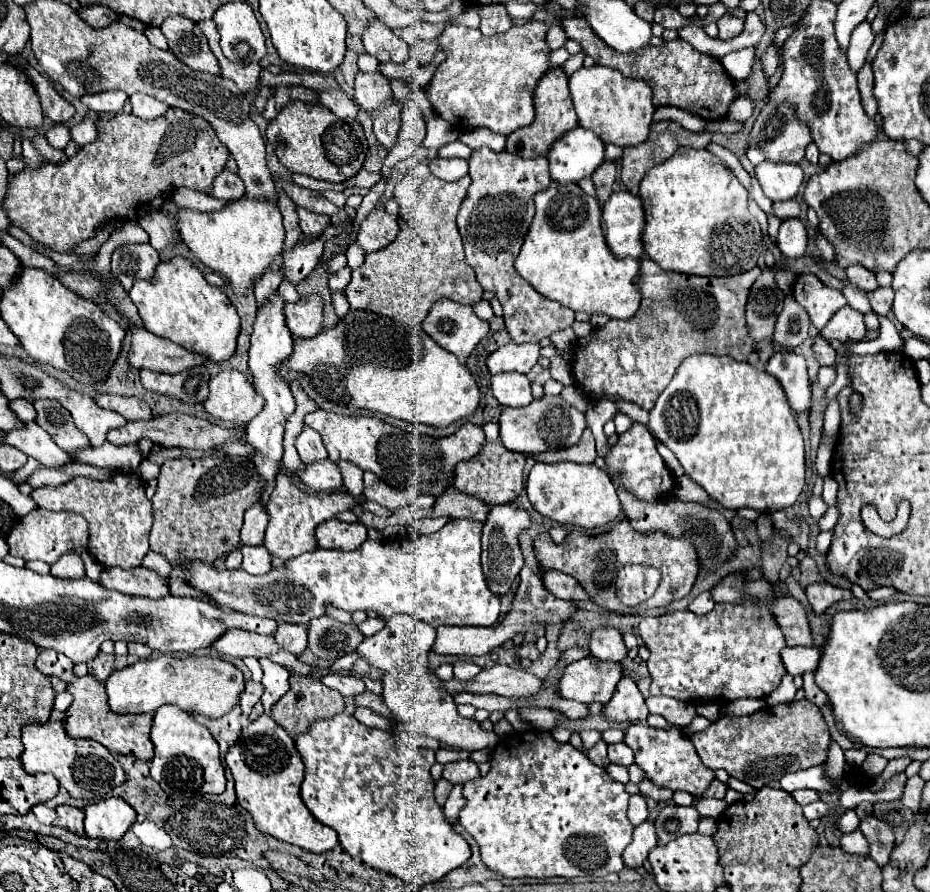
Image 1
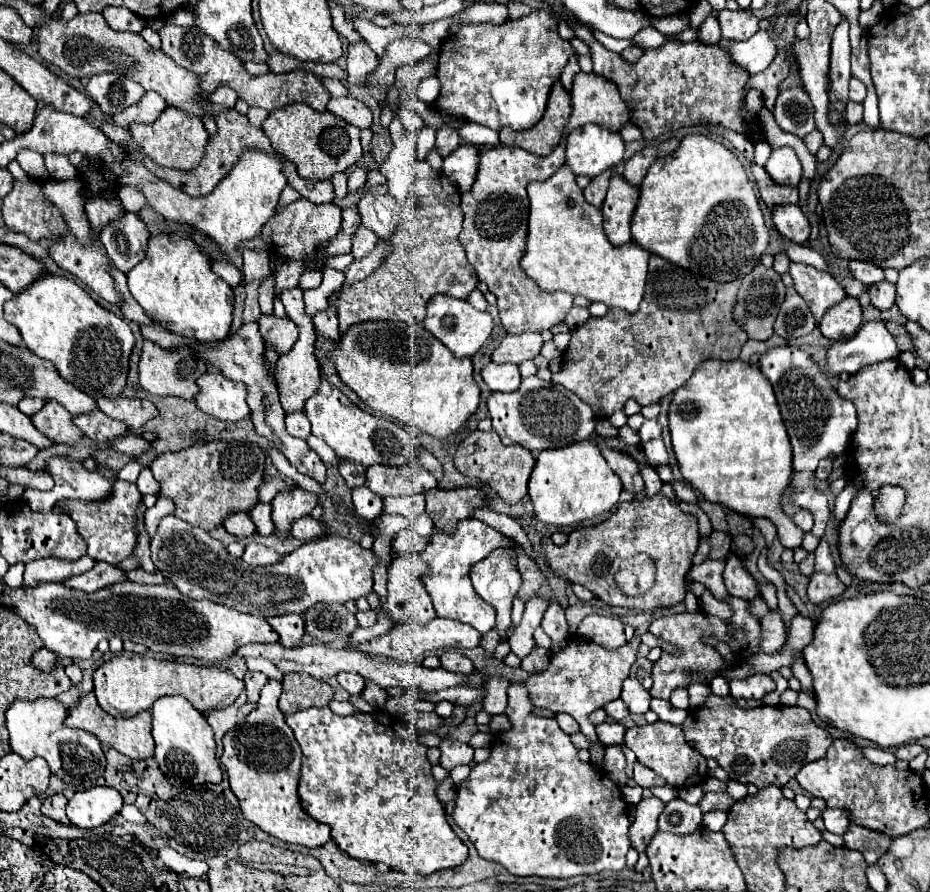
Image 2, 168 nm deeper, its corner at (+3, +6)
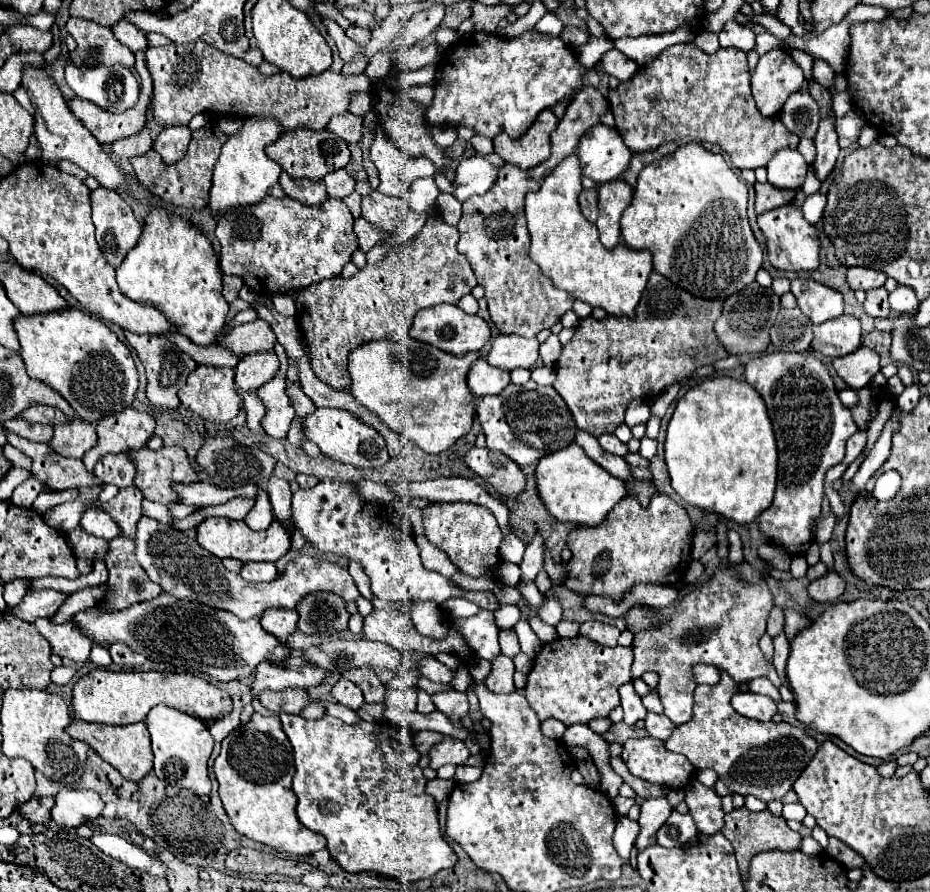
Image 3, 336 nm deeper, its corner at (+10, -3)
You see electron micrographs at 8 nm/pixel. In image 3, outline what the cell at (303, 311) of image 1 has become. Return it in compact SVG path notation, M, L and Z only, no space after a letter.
M259 351L247 355L235 367L235 385L241 391L257 391L263 383L271 381L279 371L279 357L275 351Z

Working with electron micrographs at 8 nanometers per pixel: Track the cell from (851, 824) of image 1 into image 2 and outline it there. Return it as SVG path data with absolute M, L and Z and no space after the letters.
M830 808L830 810L824 810L822 814L822 820L824 820L824 826L828 832L832 834L844 834L850 826L850 820L848 816L844 814L844 810L836 810L836 808Z

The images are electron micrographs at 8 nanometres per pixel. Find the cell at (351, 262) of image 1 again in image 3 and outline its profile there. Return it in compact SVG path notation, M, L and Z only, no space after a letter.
M359 217L357 221L355 221L355 231L357 231L357 237L359 237L359 247L363 249L363 251L369 251L369 249L373 249L375 247L375 243L379 245L389 233L385 233L385 231L379 231L375 225L371 225L367 219L363 219L363 217Z

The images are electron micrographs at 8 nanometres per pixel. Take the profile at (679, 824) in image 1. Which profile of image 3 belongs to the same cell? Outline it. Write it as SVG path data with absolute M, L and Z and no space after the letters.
M673 811L673 815L667 819L667 823L657 833L657 843L661 847L681 847L689 839L697 835L697 825L691 815L681 815L679 811Z

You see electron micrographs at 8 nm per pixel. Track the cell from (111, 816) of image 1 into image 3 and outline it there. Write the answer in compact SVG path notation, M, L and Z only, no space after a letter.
M63 789L55 795L51 817L57 825L79 827L101 815L103 801L95 791L89 789Z

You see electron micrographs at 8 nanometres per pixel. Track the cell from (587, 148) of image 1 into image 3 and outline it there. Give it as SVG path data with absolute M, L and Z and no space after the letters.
M603 123L593 125L581 137L577 153L583 175L597 183L619 179L621 173L629 169L633 157L633 151L623 143L621 133Z

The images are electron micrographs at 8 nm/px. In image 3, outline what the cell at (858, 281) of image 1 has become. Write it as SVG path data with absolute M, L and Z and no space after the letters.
M849 267L849 271L847 271L847 283L853 291L857 291L857 289L863 289L863 291L877 289L877 287L883 287L885 281L887 281L887 275L883 271L877 271L877 269Z

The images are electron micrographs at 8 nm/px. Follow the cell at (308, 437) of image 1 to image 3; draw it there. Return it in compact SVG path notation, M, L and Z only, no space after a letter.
M275 375L269 383L257 389L257 397L265 405L265 415L261 419L263 431L277 439L285 439L295 415L293 407L289 405L289 397L285 395L285 379L281 375Z

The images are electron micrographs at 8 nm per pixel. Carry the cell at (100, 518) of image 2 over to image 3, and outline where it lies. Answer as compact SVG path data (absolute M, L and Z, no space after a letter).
M81 527L69 531L67 539L69 539L69 547L77 555L89 555L93 559L105 557L105 551L109 549L109 543L105 543L105 539L97 539L95 535L89 535L87 531L83 531Z

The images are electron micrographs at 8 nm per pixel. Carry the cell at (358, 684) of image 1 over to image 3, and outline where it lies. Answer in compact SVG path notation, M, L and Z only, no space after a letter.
M339 679L339 681L335 683L335 687L331 689L331 695L333 695L341 705L345 705L345 707L349 707L349 709L353 709L353 711L363 705L363 693L361 693L361 689L359 689L355 683L347 681L347 679Z

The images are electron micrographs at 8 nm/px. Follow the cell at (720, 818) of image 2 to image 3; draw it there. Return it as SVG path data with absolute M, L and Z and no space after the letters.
M699 781L689 783L689 787L685 787L685 803L689 805L689 813L693 815L701 833L713 835L723 829L725 813L721 809L721 797L713 787L705 787Z

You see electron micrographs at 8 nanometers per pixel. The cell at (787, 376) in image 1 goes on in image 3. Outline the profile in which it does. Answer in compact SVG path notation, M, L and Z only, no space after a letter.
M809 351L809 353L771 353L757 359L751 359L745 365L745 381L753 385L763 397L769 419L773 423L777 449L779 449L779 475L777 475L777 491L771 507L759 515L759 529L765 533L771 545L783 547L789 555L805 555L809 543L813 541L811 521L821 513L823 485L825 473L843 461L845 457L845 441L857 431L857 423L847 407L843 407L835 383L827 371L827 367Z

